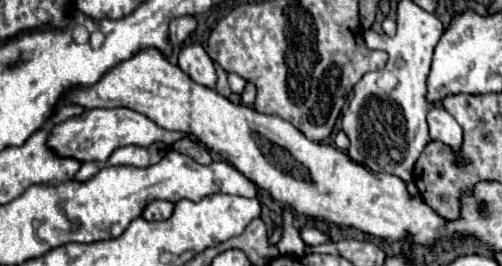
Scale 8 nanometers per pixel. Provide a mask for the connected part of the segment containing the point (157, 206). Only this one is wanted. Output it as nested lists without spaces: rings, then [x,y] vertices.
[[[153,201],[145,207],[143,217],[147,221],[163,221],[163,219],[169,219],[171,213],[173,213],[173,203],[171,201]]]

